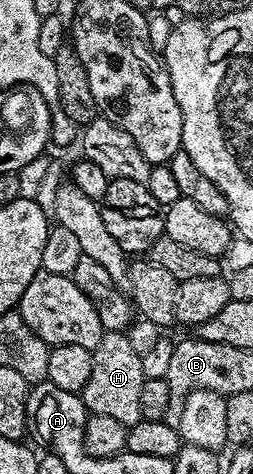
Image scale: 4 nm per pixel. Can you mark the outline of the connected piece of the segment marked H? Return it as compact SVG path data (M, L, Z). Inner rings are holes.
M106 332L99 344L92 349L94 365L90 368L90 380L82 392L84 406L89 415L111 416L123 426L133 426L142 421L142 372L141 351L124 332Z

